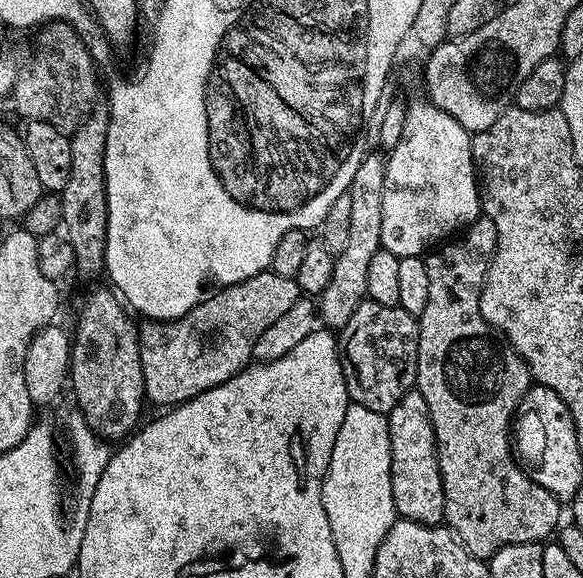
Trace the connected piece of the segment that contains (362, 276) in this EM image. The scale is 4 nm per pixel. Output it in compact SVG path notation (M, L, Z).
M366 154L359 162L359 170L355 170L355 178L351 178L348 194L351 198L351 235L347 237L347 246L335 257L335 270L331 270L331 282L327 282L327 290L319 297L319 320L326 329L339 330L347 326L347 318L355 314L357 307L367 299L367 269L371 266L371 258L382 247L381 184L385 181L385 160L380 155Z

